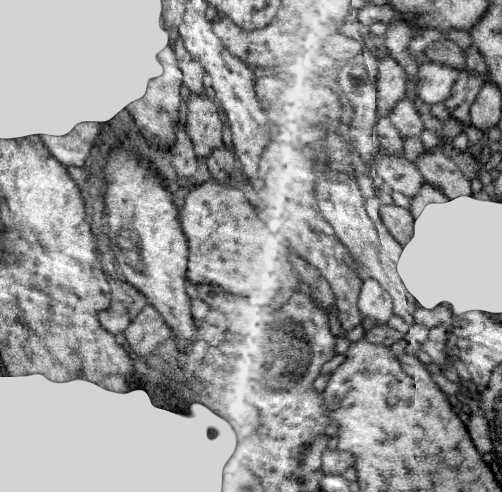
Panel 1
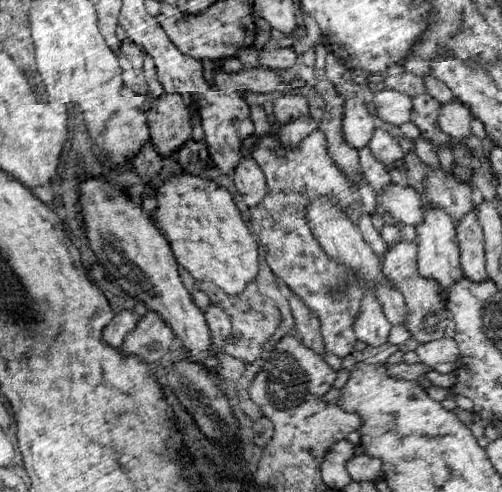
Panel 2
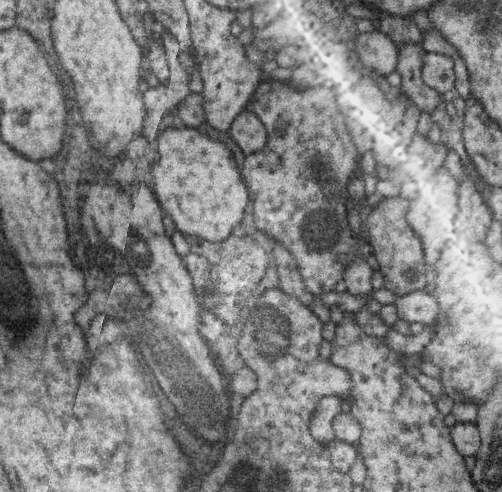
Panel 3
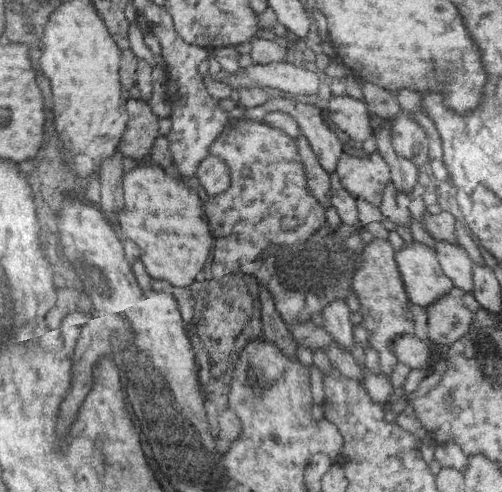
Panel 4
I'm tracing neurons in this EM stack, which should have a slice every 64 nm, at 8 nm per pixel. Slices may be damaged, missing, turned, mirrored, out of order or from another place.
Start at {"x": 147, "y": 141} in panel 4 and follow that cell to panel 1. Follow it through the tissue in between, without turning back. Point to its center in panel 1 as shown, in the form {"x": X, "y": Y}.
{"x": 205, "y": 129}

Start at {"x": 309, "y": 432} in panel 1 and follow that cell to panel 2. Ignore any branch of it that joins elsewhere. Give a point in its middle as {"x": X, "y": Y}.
{"x": 288, "y": 391}

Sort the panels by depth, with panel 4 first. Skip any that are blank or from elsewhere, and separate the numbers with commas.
4, 3, 2, 1

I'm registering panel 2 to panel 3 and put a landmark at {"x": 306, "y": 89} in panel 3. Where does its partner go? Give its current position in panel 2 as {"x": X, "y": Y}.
{"x": 299, "y": 137}

